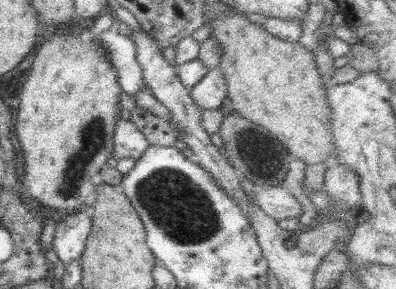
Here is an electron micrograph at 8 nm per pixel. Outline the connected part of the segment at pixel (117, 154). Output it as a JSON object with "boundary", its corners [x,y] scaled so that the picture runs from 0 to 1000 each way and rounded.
{"boundary":[[[311,408],[293,419],[285,495],[283,536],[293,554],[313,543],[351,550],[379,498],[338,426]]]}

